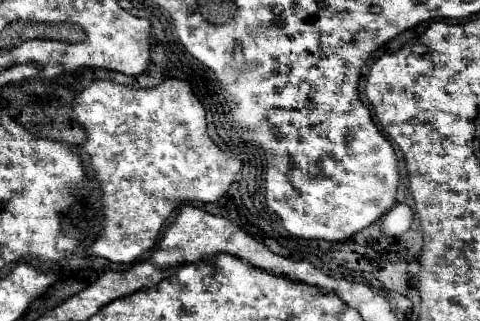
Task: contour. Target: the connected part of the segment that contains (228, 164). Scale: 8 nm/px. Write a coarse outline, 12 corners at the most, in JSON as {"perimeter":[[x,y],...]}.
{"perimeter":[[188,81],[72,101],[100,181],[88,257],[132,263],[242,159]]}

